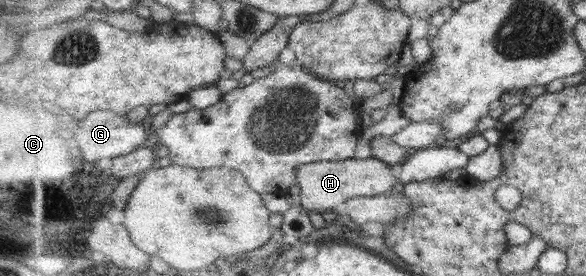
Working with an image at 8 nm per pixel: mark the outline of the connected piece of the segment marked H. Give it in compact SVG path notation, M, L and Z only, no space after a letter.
M373 156L366 159L319 161L302 164L296 170L296 184L301 190L301 206L322 213L333 210L353 197L372 197L393 191L398 179L391 174L391 165Z

